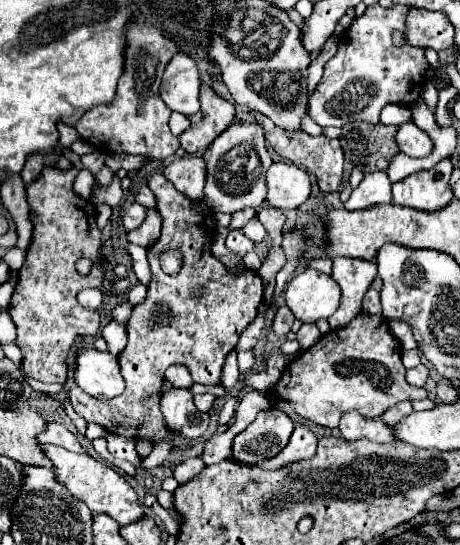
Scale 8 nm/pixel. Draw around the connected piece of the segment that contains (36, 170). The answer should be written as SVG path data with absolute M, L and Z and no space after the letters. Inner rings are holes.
M37 153L37 155L29 155L29 159L25 161L25 167L23 167L23 171L21 171L23 181L25 181L25 183L35 181L35 179L39 177L41 169L43 169L43 155L41 155L41 153Z

